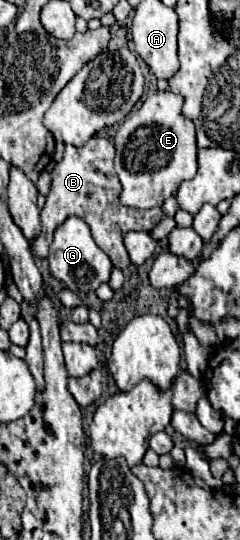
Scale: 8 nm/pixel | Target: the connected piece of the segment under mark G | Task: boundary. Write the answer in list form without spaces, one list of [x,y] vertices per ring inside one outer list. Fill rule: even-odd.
[[[69,217],[67,221],[63,221],[57,227],[47,261],[49,261],[51,275],[57,281],[61,281],[67,289],[71,289],[73,293],[79,293],[79,295],[95,291],[101,283],[107,283],[111,269],[113,269],[109,257],[93,241],[89,225],[79,217]]]

